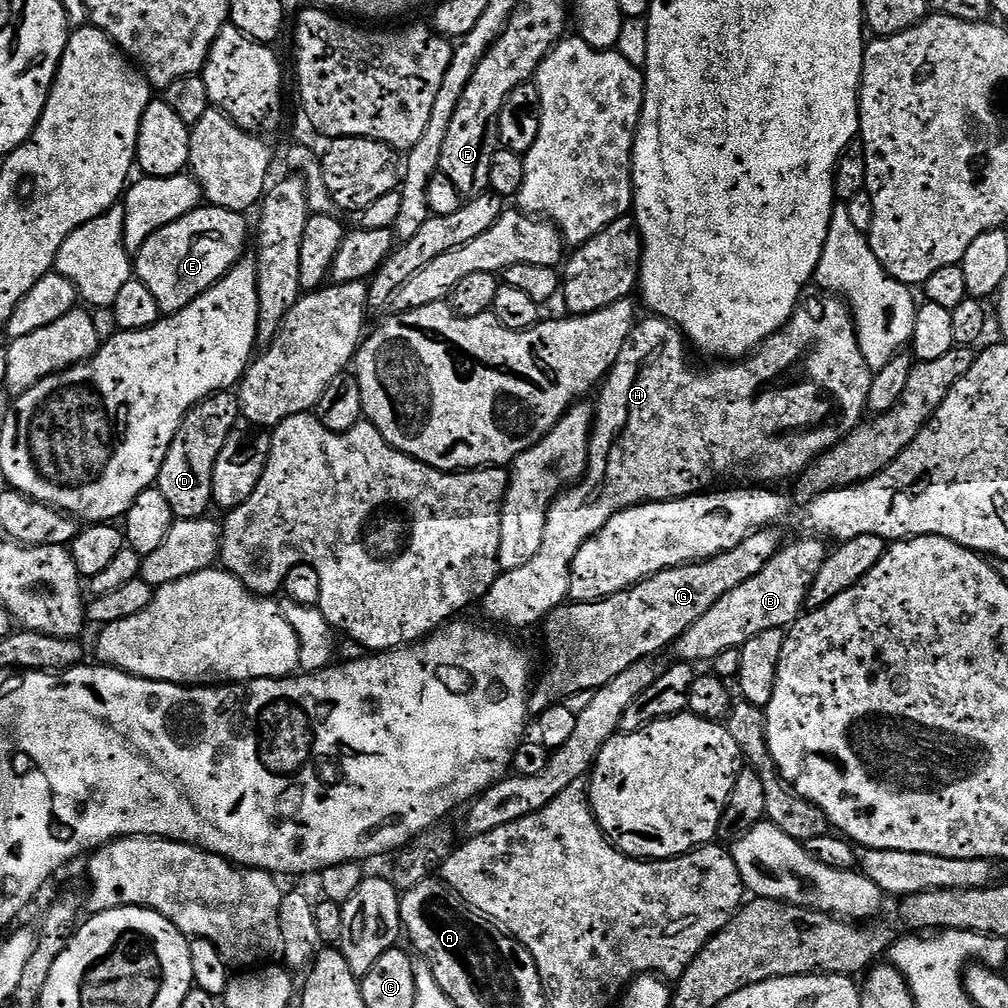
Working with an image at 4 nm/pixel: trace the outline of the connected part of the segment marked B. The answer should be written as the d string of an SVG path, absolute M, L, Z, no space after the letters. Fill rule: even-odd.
M804 539L808 540L798 540L794 544L785 543L774 559L766 566L762 566L762 570L758 574L754 574L754 578L746 578L746 582L742 582L742 586L734 586L734 590L730 590L730 594L718 598L718 602L714 602L714 606L710 610L706 610L706 614L702 614L702 618L698 618L698 622L694 622L694 626L685 630L676 641L674 651L680 655L677 657L684 662L697 662L696 660L712 662L723 651L731 648L743 648L746 642L750 642L750 638L762 634L762 630L787 629L795 624L805 611L810 586L814 582L818 570L822 570L824 560L830 551L829 545L823 539Z

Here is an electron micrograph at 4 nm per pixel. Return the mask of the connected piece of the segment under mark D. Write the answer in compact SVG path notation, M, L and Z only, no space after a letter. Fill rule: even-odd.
M232 390L212 393L205 400L195 404L184 416L155 483L162 498L170 502L170 510L176 520L201 519L207 513L204 511L213 507L214 462L218 462L218 454L222 454L222 446L226 446L228 437L237 431L236 420L240 419L240 397Z

